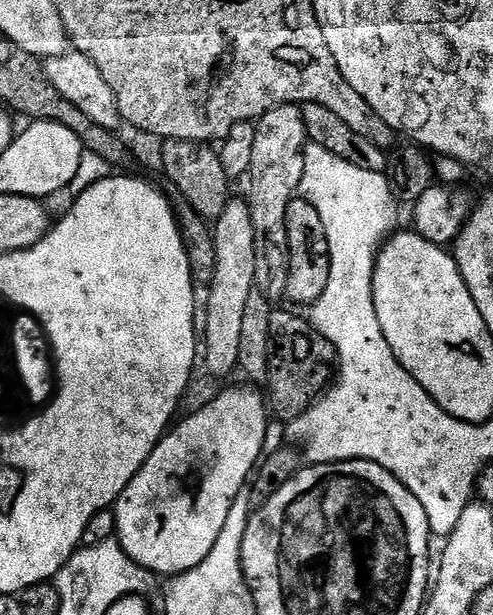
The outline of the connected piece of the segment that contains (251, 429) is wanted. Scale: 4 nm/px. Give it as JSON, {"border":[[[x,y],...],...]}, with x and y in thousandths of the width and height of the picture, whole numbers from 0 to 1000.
{"border":[[[456,633],[385,678],[371,678],[337,702],[314,733],[306,733],[298,753],[290,753],[274,779],[258,785],[233,823],[233,878],[282,922],[335,941],[387,928],[387,922],[404,922],[404,915],[420,909],[469,833],[473,815],[507,780],[505,767],[523,761],[540,735],[538,709],[550,686],[540,647],[513,633]]]}

